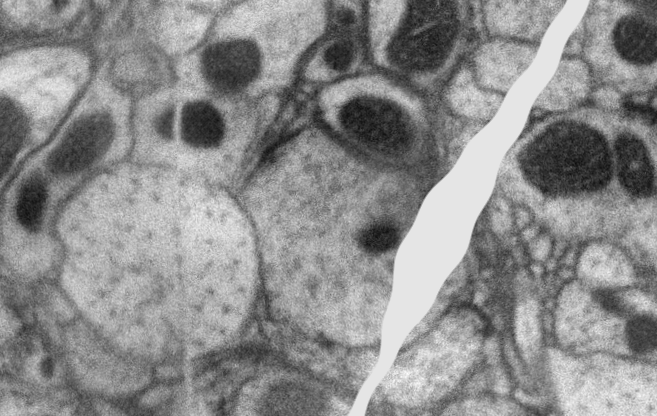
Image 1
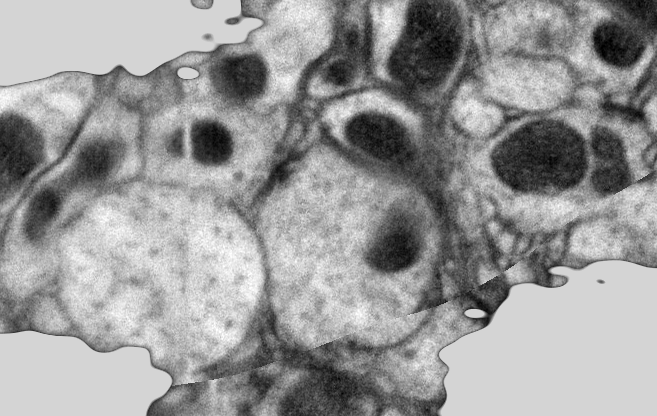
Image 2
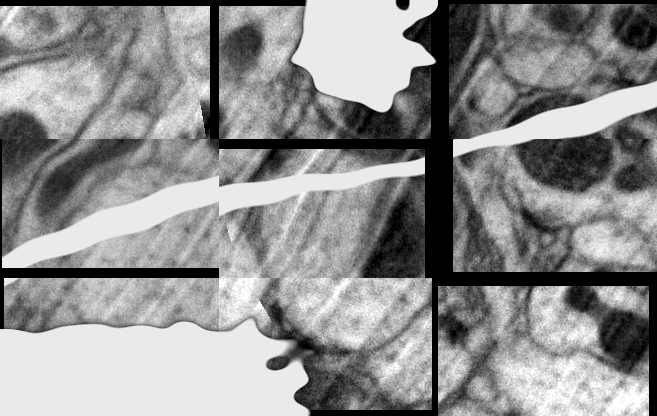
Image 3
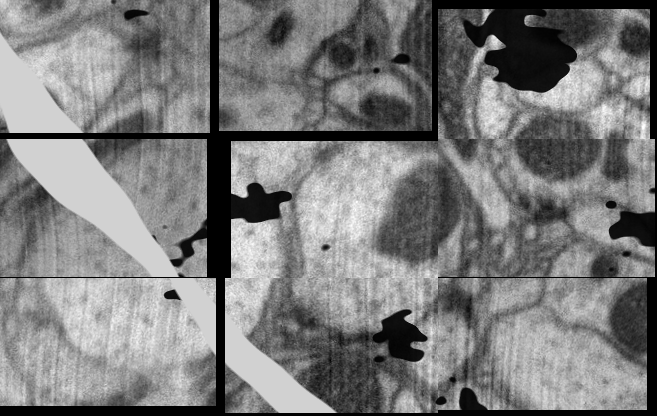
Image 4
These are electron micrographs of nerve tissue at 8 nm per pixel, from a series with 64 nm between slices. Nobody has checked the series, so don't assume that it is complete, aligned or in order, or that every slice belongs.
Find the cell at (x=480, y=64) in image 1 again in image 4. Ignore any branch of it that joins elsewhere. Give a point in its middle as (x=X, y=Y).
(x=578, y=86)

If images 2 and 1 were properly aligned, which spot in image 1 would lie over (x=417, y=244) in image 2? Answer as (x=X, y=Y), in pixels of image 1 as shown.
(x=404, y=224)

